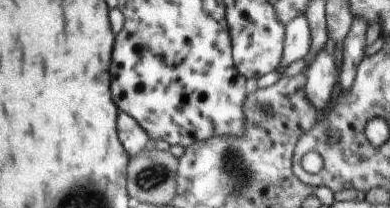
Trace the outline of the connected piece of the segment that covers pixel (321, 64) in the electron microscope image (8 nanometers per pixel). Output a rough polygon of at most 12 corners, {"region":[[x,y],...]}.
{"region":[[322,49],[304,69],[306,97],[324,109],[336,67]]}

